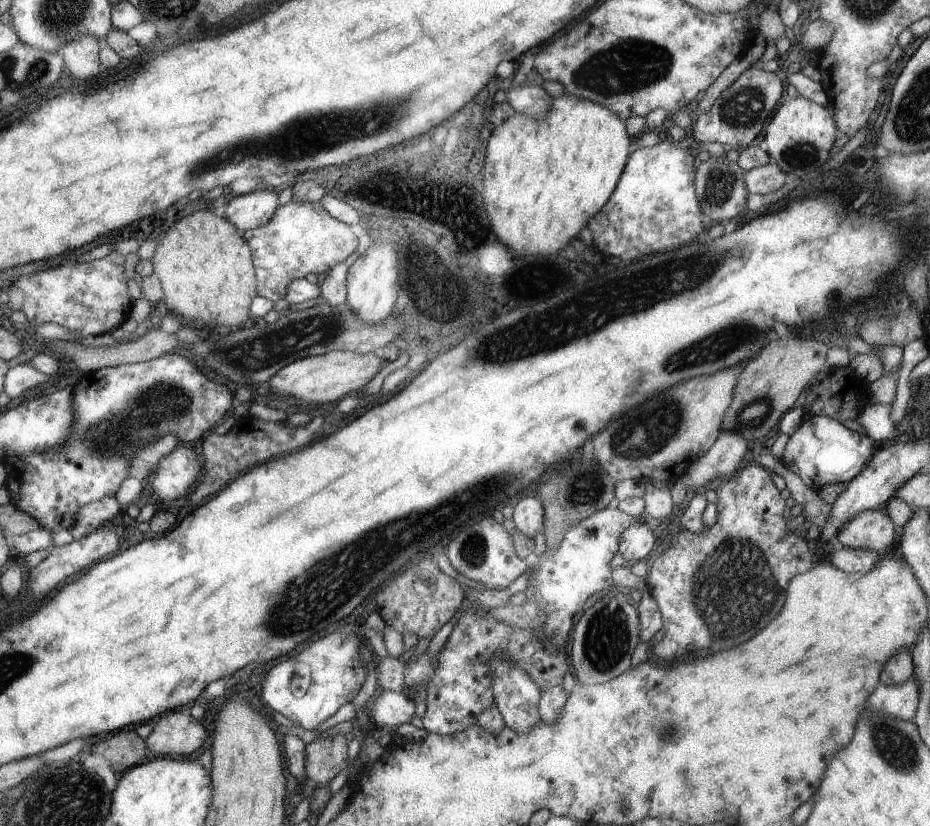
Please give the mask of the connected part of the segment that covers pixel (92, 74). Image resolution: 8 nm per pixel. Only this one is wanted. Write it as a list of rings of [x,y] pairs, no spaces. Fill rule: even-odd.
[[[90,35],[66,43],[59,52],[65,62],[65,72],[70,72],[70,76],[80,82],[96,78],[100,74],[101,66],[99,52],[106,46],[106,41]]]

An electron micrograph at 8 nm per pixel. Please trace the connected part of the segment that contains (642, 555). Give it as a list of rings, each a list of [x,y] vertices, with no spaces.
[[[643,517],[624,532],[621,539],[621,548],[618,554],[622,554],[628,565],[640,563],[650,554],[654,548],[654,534],[646,525]]]

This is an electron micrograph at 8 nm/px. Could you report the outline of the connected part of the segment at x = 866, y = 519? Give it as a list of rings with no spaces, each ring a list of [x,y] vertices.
[[[868,509],[851,518],[845,527],[840,528],[835,540],[848,548],[862,548],[884,555],[892,552],[892,546],[898,543],[894,528],[895,524],[890,520],[889,514]]]

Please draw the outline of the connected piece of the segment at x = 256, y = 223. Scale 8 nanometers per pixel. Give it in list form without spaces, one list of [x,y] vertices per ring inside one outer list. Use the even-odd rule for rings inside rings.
[[[272,190],[258,191],[235,196],[222,208],[222,216],[244,236],[249,230],[264,226],[270,222],[278,208],[278,194]]]

